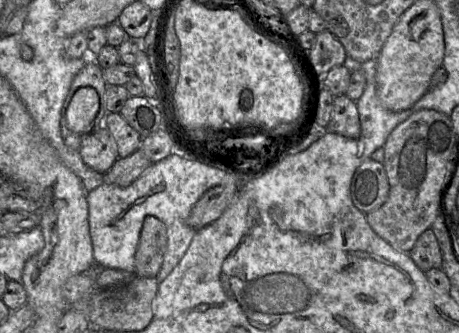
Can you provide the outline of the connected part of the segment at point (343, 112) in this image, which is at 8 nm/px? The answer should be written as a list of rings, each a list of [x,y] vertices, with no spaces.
[[[345,94],[335,96],[326,130],[350,139],[358,139],[361,127],[356,101],[351,100]]]

